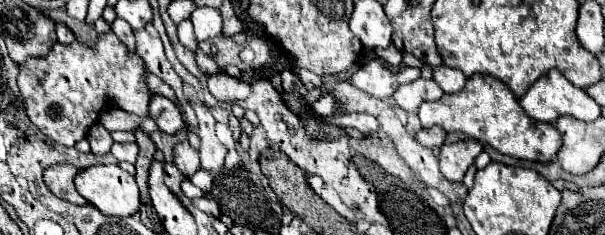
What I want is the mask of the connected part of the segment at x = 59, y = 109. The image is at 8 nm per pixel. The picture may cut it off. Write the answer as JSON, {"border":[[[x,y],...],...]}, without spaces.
{"border":[[[108,32],[98,36],[96,48],[78,42],[68,46],[56,42],[46,56],[28,58],[18,72],[18,88],[24,98],[26,116],[42,134],[64,146],[74,146],[86,138],[106,100],[114,100],[122,110],[136,116],[148,116],[150,92],[142,80],[146,68],[140,56],[128,54],[124,44]]]}

